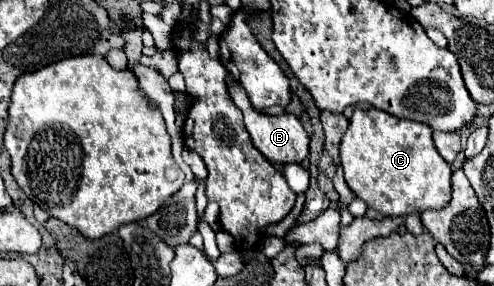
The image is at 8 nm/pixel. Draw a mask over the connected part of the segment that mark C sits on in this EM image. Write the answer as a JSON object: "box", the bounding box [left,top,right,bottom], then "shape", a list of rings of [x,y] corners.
{"box":[340,108,452,216],"shape":[[[356,108],[354,110],[348,130],[342,136],[340,164],[344,168],[344,178],[350,190],[358,198],[362,198],[368,204],[368,208],[374,208],[382,212],[384,216],[408,216],[412,212],[424,212],[430,208],[436,210],[436,208],[442,208],[450,200],[452,168],[438,154],[432,142],[432,130],[426,124],[412,122],[406,118],[396,118],[378,108],[370,108],[370,110]]]}

